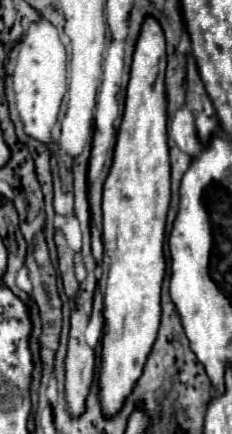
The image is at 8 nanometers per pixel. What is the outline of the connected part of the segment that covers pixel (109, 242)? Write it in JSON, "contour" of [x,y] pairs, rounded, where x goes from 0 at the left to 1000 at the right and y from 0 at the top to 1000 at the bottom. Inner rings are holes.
{"contour":[[[629,41],[603,88],[586,97],[586,120],[569,138],[543,249],[509,304],[509,327],[491,346],[491,373],[474,401],[448,419],[448,604],[431,636],[431,673],[448,696],[448,774],[440,774],[440,834],[422,871],[422,908],[440,954],[483,963],[526,945],[543,917],[569,908],[629,825],[664,797],[681,747],[690,747],[690,664],[707,645],[716,599],[707,599],[707,525],[716,488],[733,475],[733,364],[724,364],[724,313],[716,313],[716,217],[707,217],[707,161],[716,161],[716,97],[690,55],[664,41]]]}

